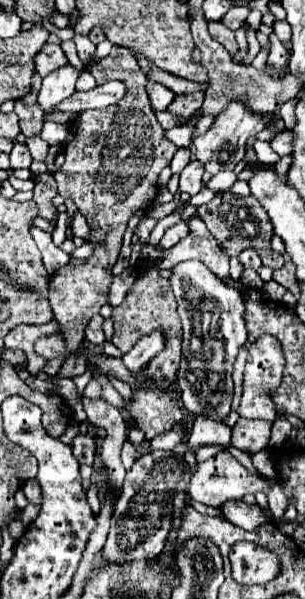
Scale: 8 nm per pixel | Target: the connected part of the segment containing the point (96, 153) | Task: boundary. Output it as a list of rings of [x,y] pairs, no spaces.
[[[114,46],[106,58],[94,62],[88,70],[98,84],[122,80],[128,94],[114,106],[78,114],[62,148],[66,162],[58,172],[54,172],[58,194],[74,200],[80,214],[86,216],[88,226],[92,228],[90,240],[98,242],[98,248],[90,258],[72,260],[68,266],[54,272],[54,280],[50,284],[52,312],[60,322],[60,332],[68,350],[78,348],[84,340],[86,324],[108,302],[114,278],[110,270],[120,254],[128,218],[136,212],[136,208],[150,204],[156,198],[158,174],[170,164],[176,152],[176,144],[164,138],[164,128],[152,112],[150,98],[146,94],[148,76],[142,72],[132,50]]]

